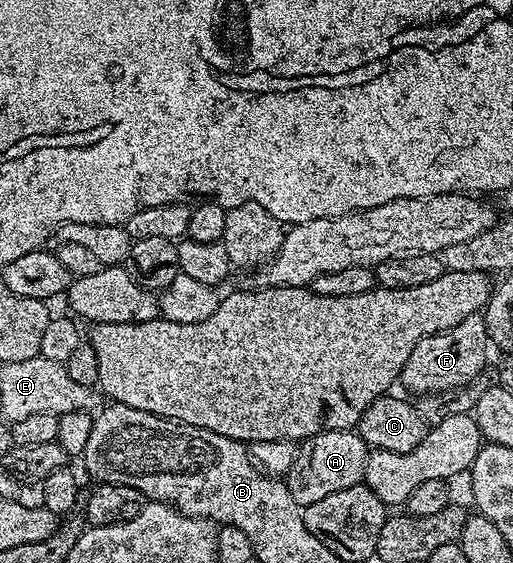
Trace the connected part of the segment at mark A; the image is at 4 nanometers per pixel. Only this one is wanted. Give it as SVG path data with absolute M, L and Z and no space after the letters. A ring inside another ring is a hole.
M328 430L297 445L298 453L292 462L290 471L284 479L292 498L299 508L307 508L312 502L320 502L320 498L328 498L328 494L336 494L336 490L348 490L348 486L363 483L366 478L366 463L371 449L354 430Z

